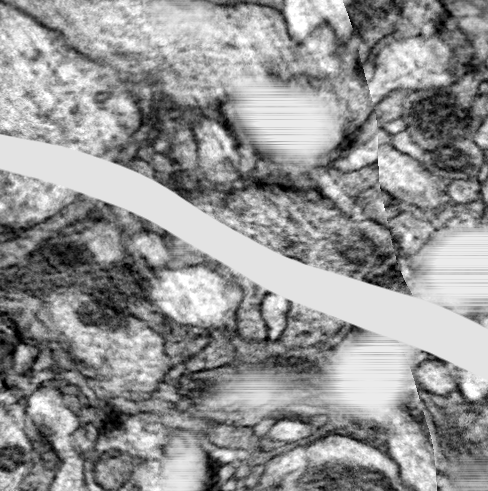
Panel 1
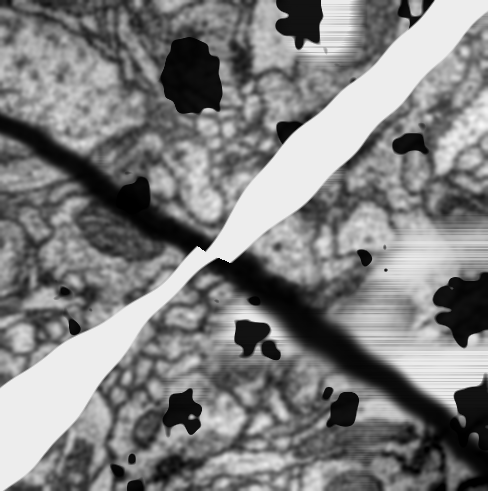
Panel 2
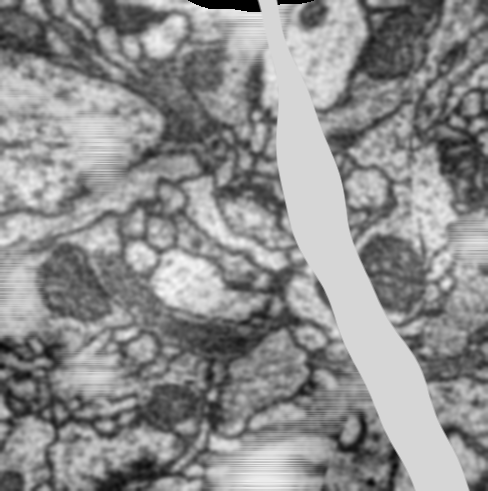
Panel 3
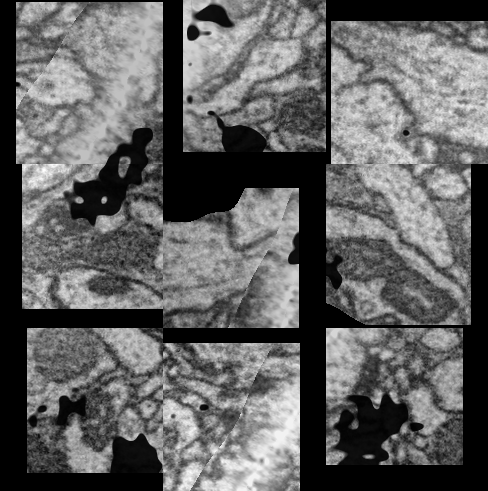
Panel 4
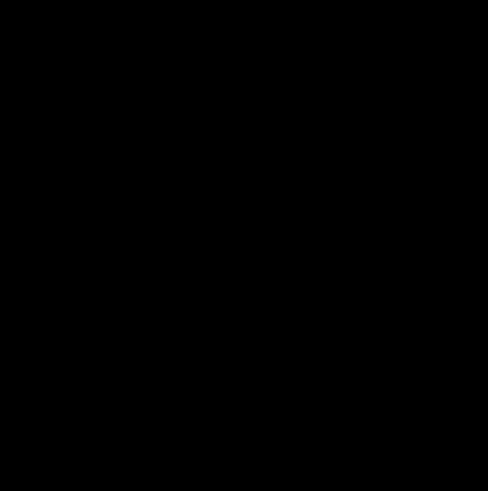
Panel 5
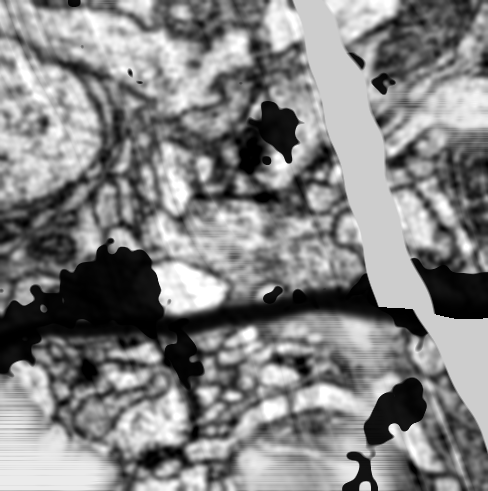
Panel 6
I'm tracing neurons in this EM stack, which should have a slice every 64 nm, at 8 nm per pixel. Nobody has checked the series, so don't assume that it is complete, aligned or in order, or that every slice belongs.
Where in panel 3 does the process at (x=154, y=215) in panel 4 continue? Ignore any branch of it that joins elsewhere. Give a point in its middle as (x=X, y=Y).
(x=138, y=256)

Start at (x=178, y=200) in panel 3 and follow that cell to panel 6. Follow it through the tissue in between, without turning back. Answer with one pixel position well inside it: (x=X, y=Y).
(x=147, y=186)

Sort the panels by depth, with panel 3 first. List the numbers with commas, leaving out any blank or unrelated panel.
3, 2, 6, 1, 4

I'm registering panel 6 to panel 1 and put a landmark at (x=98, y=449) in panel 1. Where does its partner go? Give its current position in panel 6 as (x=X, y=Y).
(x=77, y=397)

